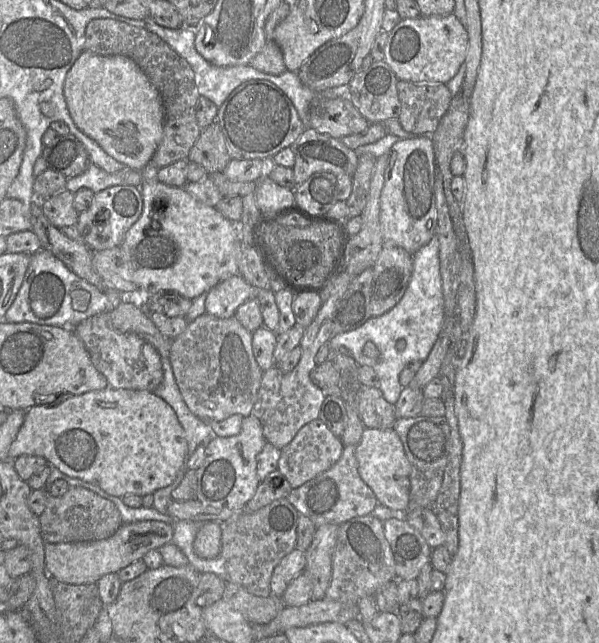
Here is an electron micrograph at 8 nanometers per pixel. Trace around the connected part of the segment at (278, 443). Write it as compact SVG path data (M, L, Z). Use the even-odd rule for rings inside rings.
M342 271L332 280L332 294L326 301L322 302L316 318L305 329L300 342L302 354L297 366L289 373L281 371L277 366L273 366L263 372L252 414L259 419L266 441L278 449L282 449L288 445L303 426L319 418L326 394L313 384L310 373L317 365L316 354L318 350L324 344L328 343L332 337L332 317L338 303L343 298L354 278L355 276Z

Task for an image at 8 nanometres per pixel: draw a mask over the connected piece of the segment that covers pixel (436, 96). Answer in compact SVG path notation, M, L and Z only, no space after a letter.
M398 80L398 121L406 132L430 135L447 112L452 95L446 84L415 84Z

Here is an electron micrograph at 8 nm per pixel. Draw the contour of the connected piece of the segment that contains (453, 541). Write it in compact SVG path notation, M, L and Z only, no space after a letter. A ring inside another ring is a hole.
M446 392L443 401L446 407L445 418L450 427L451 448L448 463L444 470L442 485L432 509L437 515L445 533L444 545L453 558L459 545L458 508L463 443L455 413L454 392Z

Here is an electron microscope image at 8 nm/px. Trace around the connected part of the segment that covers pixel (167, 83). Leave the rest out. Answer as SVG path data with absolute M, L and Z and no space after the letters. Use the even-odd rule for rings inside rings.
M112 19L91 20L85 27L84 36L83 51L129 57L159 92L164 110L163 133L149 162L160 169L179 160L186 160L202 130L195 118L195 107L200 95L188 62L154 33Z

